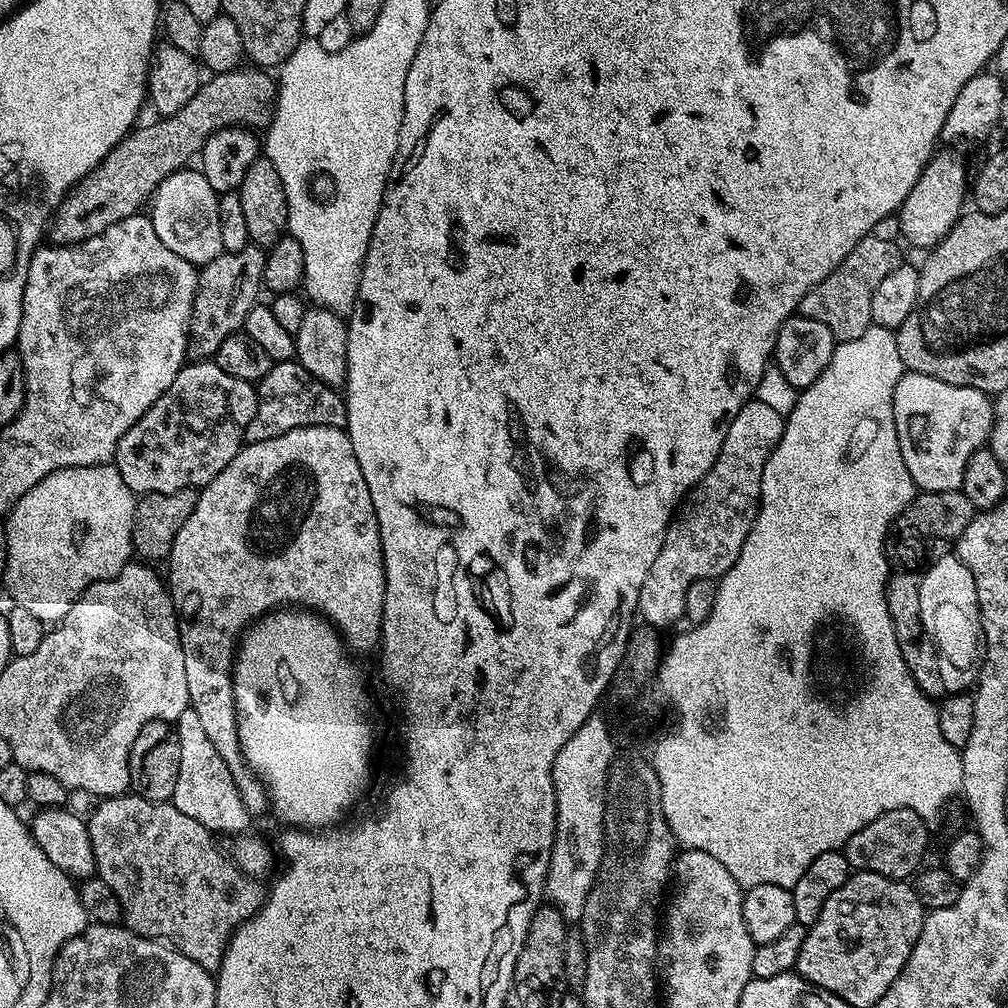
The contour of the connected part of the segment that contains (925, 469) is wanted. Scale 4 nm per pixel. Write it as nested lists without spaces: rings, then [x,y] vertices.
[[[905,371],[898,386],[894,386],[894,422],[898,430],[898,446],[902,450],[902,462],[906,462],[906,470],[910,470],[910,478],[920,492],[960,491],[962,474],[966,474],[966,462],[970,462],[970,454],[989,443],[993,411],[994,404],[989,393],[942,382],[926,374]]]

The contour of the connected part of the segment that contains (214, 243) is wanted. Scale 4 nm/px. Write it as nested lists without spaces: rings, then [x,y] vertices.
[[[189,166],[170,174],[156,187],[150,201],[150,219],[154,226],[154,234],[162,238],[162,243],[170,246],[178,258],[186,258],[186,262],[203,266],[223,254],[222,234],[218,230],[218,202],[220,196],[206,182],[203,171]]]

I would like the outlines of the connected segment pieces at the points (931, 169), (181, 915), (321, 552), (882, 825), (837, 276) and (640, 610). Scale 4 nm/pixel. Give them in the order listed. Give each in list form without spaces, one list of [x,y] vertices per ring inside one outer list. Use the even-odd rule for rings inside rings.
[[[941,151],[929,160],[924,173],[918,178],[914,190],[910,190],[910,194],[904,199],[898,213],[900,236],[924,248],[923,250],[931,249],[939,240],[943,240],[944,235],[956,225],[965,211],[964,200],[966,204],[970,192],[970,172],[968,176],[963,162],[952,153],[955,151],[944,151],[948,152]]]
[[[125,794],[123,796],[109,796],[101,799],[97,804],[100,805],[93,810],[92,817],[89,815],[86,820],[90,834],[90,846],[94,846],[96,875],[100,877],[102,882],[106,882],[106,886],[110,886],[110,890],[118,898],[123,927],[129,928],[130,931],[139,936],[149,936],[151,940],[161,939],[165,941],[171,944],[177,952],[186,954],[186,958],[198,962],[198,966],[202,966],[207,972],[215,973],[219,969],[224,957],[224,950],[228,947],[228,939],[232,937],[233,931],[241,924],[245,924],[264,905],[265,885],[260,885],[263,883],[259,879],[247,876],[232,861],[232,857],[227,851],[220,852],[219,846],[216,845],[217,837],[206,826],[202,826],[202,822],[194,822],[194,818],[182,814],[182,810],[178,810],[171,802],[154,802],[135,794]]]
[[[314,426],[290,430],[266,442],[245,443],[226,470],[199,489],[190,518],[182,522],[182,530],[174,538],[167,564],[166,583],[176,608],[182,654],[186,658],[188,703],[202,721],[202,730],[206,730],[210,742],[214,742],[214,750],[230,766],[246,810],[260,818],[270,808],[268,790],[256,779],[240,752],[232,685],[234,649],[248,625],[273,610],[303,606],[323,616],[353,653],[375,649],[381,641],[386,594],[382,542],[374,502],[370,502],[370,490],[366,478],[362,478],[362,466],[354,458],[347,431]]]
[[[890,810],[874,818],[874,822],[862,826],[858,834],[844,843],[842,851],[848,859],[849,869],[882,874],[882,878],[891,880],[908,880],[915,877],[925,863],[923,860],[924,851],[928,848],[928,828],[929,825],[918,814],[914,814],[914,810]]]
[[[873,235],[862,238],[862,242],[858,242],[850,254],[846,254],[842,263],[826,278],[822,278],[822,282],[818,282],[818,286],[814,286],[806,298],[802,298],[799,315],[822,322],[822,326],[832,331],[837,342],[866,334],[866,330],[873,327],[870,306],[874,302],[874,290],[878,290],[882,278],[886,278],[886,274],[890,274],[890,270],[902,262],[898,245],[896,240]]]
[[[755,398],[748,400],[742,406],[742,410],[738,410],[738,414],[734,418],[734,422],[730,422],[730,430],[726,430],[726,438],[722,442],[722,450],[718,450],[718,458],[714,462],[714,466],[710,466],[710,470],[700,479],[700,483],[692,489],[690,495],[681,503],[678,509],[678,515],[673,519],[672,523],[668,525],[664,541],[662,542],[662,550],[658,550],[658,558],[654,558],[654,566],[650,566],[650,571],[646,573],[646,578],[642,581],[642,590],[638,594],[638,602],[636,603],[636,611],[639,619],[645,625],[651,626],[657,630],[665,630],[671,624],[681,623],[684,620],[684,611],[686,610],[686,590],[690,590],[690,582],[695,580],[716,580],[724,576],[729,570],[730,566],[734,566],[734,562],[738,562],[742,546],[746,542],[746,538],[752,529],[752,523],[756,517],[756,509],[760,507],[760,491],[762,490],[762,470],[766,470],[766,462],[770,458],[770,454],[778,446],[778,442],[784,433],[785,417],[778,414],[778,410],[771,409],[766,406],[766,402],[757,400]]]

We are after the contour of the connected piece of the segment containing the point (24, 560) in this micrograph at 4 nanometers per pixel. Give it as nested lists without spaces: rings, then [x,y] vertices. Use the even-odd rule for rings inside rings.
[[[114,464],[66,467],[50,473],[26,492],[7,513],[7,566],[2,580],[13,605],[29,611],[45,624],[56,624],[92,584],[116,577],[131,558],[133,516],[137,497]]]

